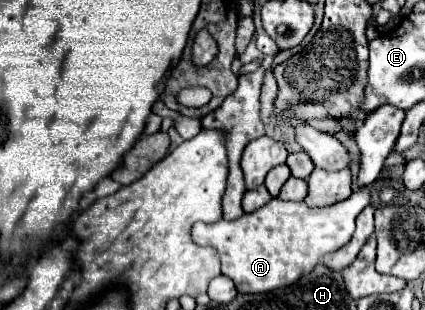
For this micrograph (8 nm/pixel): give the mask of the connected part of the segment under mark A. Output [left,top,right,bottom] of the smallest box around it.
[194,188,370,294]

